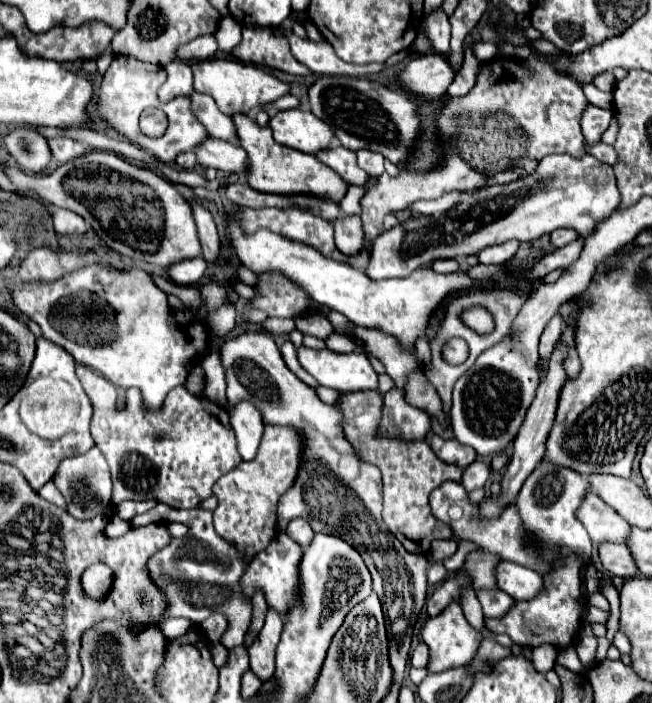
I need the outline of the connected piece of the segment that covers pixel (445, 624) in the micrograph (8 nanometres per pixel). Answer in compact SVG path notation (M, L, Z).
M457 603L449 605L443 613L439 613L437 617L431 617L425 627L423 627L423 641L427 643L429 651L431 651L431 657L429 657L429 665L427 665L427 671L429 673L443 673L451 667L461 667L461 665L467 665L473 657L475 657L475 651L479 647L479 643L483 641L481 633L477 633L469 623L467 619L463 617L463 611Z

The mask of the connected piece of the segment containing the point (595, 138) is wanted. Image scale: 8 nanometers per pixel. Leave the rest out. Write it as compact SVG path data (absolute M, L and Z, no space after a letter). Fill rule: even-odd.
M589 105L581 117L581 127L583 127L583 137L589 145L601 143L601 135L607 131L613 117L612 111L599 109L595 105Z

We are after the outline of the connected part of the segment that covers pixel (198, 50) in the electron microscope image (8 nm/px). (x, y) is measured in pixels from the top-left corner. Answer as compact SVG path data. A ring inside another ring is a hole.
M213 35L197 37L191 43L183 45L179 49L179 59L183 61L199 61L199 59L209 59L217 53L217 41Z

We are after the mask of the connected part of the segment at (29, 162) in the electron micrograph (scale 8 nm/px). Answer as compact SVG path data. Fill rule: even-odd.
M29 125L17 127L9 135L5 135L3 147L25 171L39 173L51 161L51 149L47 145L47 139Z

